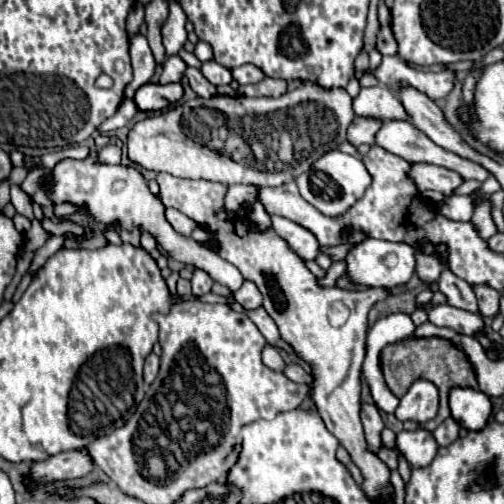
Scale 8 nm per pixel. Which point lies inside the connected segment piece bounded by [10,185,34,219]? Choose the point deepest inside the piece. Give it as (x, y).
(23, 203)

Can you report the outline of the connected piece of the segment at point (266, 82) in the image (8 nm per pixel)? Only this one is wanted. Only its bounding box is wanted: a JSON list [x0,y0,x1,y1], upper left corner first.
[240,77,288,97]

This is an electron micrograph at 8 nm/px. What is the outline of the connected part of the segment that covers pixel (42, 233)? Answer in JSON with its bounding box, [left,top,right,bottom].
[26,218,49,251]

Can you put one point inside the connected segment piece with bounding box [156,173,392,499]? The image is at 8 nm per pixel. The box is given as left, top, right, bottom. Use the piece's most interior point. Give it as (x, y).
(334, 350)

